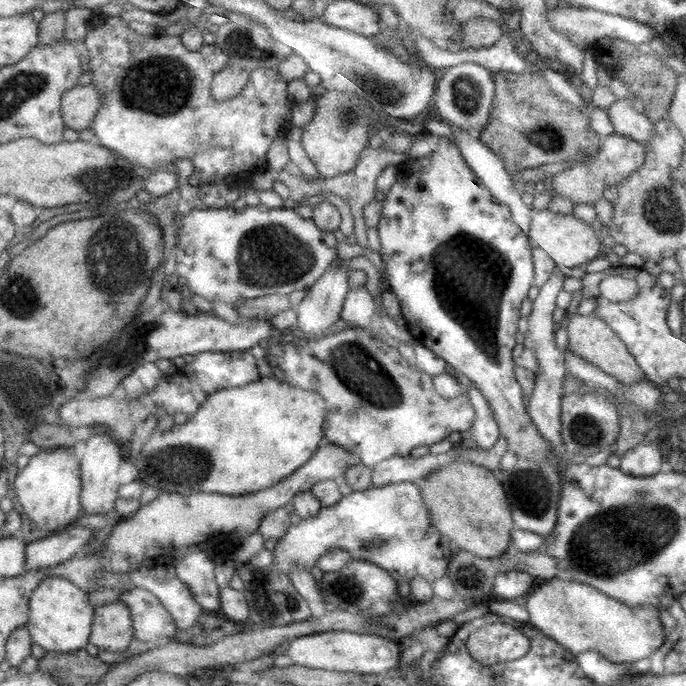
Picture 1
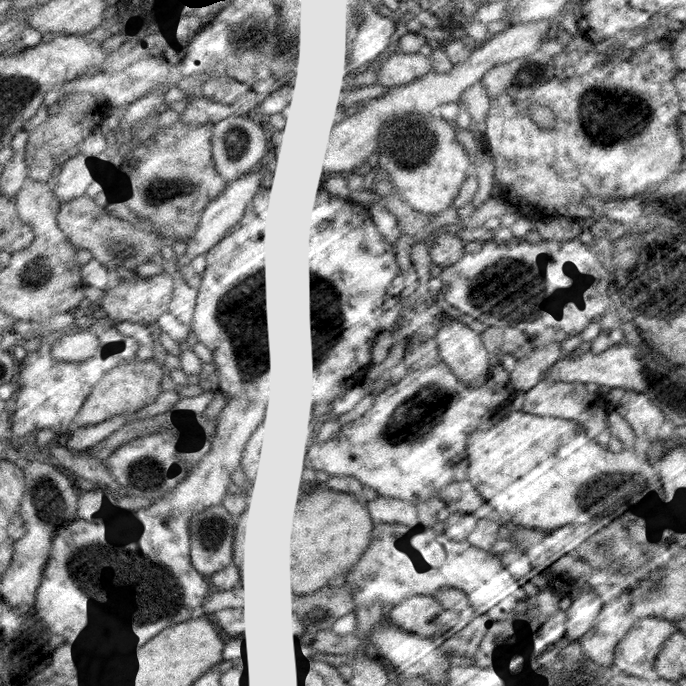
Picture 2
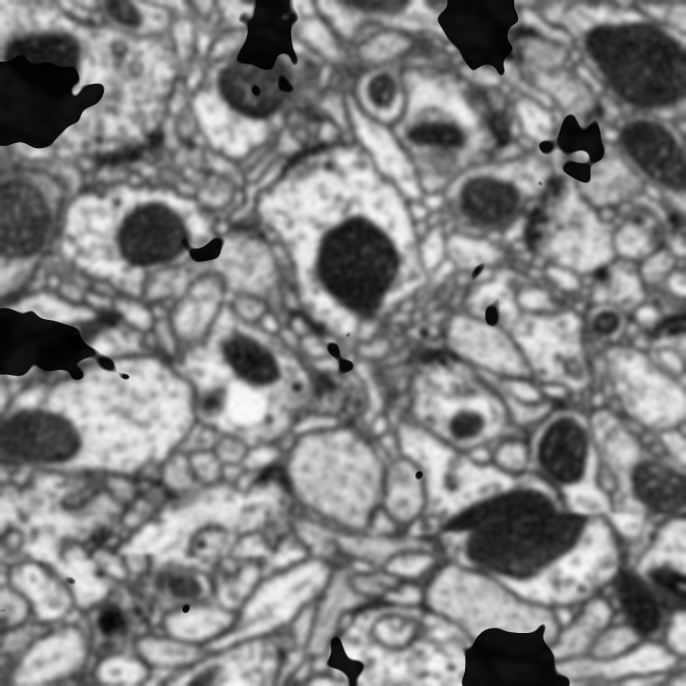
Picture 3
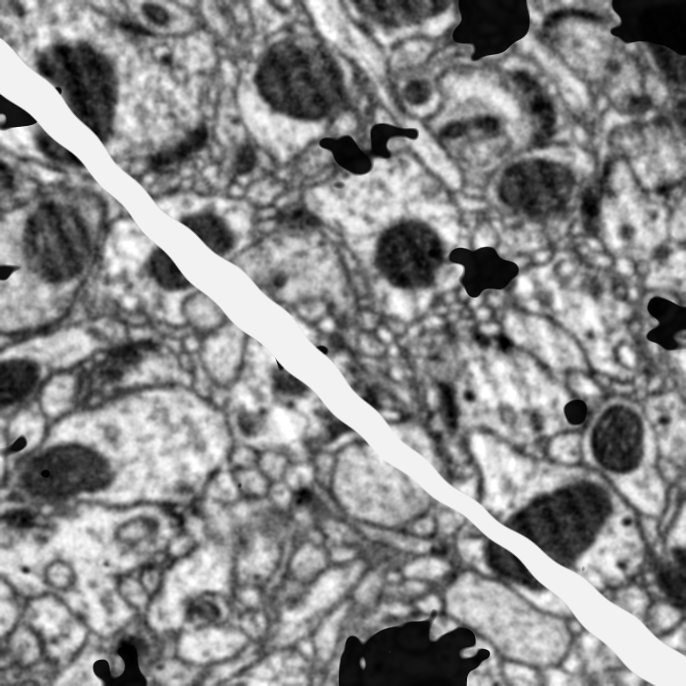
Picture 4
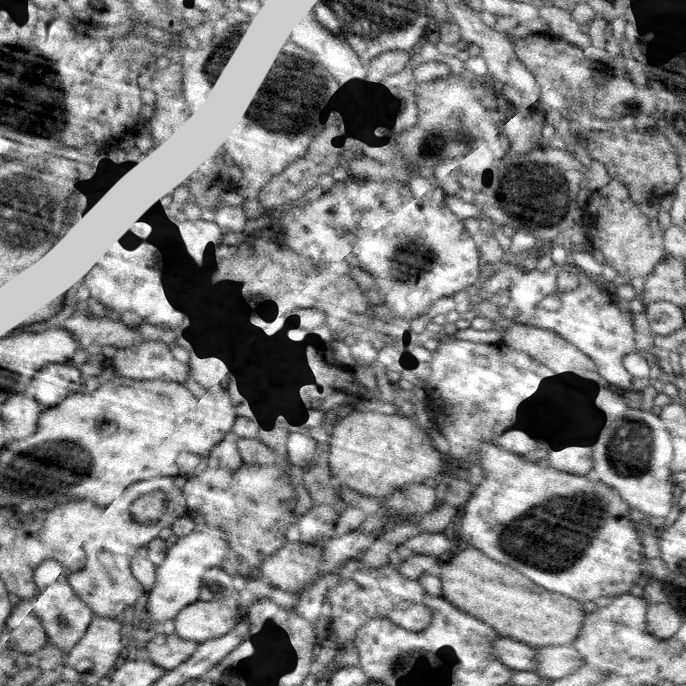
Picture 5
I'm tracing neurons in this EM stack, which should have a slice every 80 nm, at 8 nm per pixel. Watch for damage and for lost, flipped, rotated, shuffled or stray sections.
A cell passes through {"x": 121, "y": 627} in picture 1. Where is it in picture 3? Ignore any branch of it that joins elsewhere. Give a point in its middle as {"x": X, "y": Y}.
{"x": 8, "y": 607}

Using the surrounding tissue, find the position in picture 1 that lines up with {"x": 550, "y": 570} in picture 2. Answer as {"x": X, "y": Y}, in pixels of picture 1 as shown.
{"x": 234, "y": 539}

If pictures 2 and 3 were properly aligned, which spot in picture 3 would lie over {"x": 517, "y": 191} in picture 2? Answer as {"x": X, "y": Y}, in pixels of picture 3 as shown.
{"x": 148, "y": 134}

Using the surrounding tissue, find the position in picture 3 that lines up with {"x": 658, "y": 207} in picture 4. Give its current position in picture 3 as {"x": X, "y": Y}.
{"x": 604, "y": 229}

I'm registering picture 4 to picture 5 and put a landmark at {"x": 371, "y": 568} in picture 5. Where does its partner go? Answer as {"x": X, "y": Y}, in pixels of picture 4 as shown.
{"x": 374, "y": 590}

